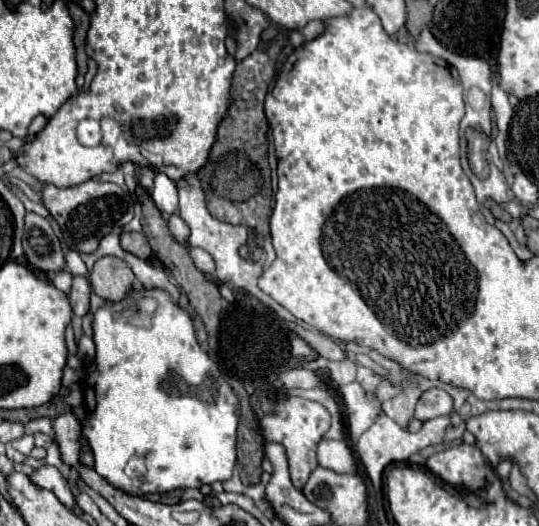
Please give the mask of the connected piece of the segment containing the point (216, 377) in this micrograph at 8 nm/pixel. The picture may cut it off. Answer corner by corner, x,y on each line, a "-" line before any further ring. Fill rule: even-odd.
152,290
152,296
158,308
150,318
134,308
130,298
118,304
104,302
104,306
94,312
92,328
96,358
86,376
84,396
90,416
82,430
94,454
94,470
126,494
162,494
176,488
200,488
204,484
226,482
236,464
238,398
212,358
200,348
190,316
178,308
166,292
-
132,456
142,456
146,460
146,470
160,470
160,476
142,476
138,472
126,474

